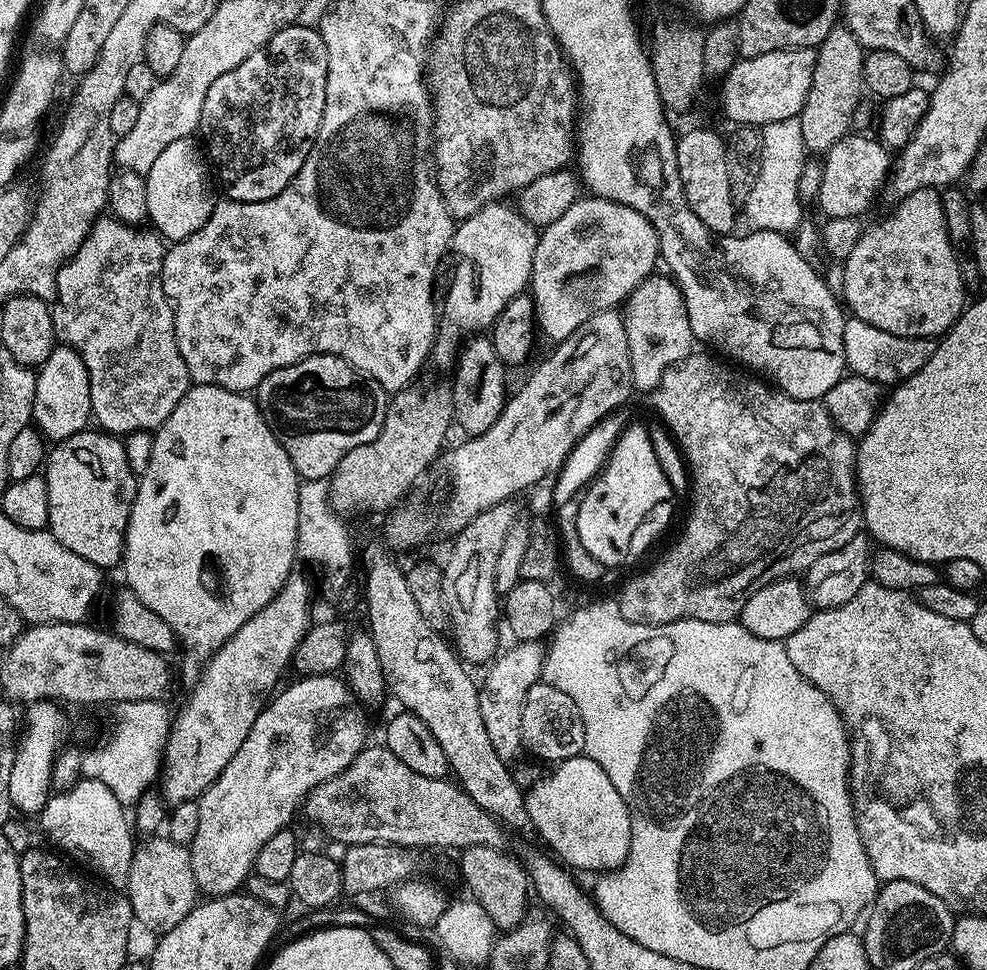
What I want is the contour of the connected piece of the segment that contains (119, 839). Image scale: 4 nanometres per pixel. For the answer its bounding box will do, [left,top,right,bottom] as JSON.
[38,778,134,890]

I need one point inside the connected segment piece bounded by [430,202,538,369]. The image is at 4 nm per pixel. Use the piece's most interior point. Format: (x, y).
(492, 252)

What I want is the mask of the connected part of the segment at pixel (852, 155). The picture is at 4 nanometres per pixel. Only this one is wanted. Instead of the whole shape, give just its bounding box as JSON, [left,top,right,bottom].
[820,134,890,217]

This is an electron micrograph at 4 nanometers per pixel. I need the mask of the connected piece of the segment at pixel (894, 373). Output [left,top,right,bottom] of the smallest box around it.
[842,315,937,386]

